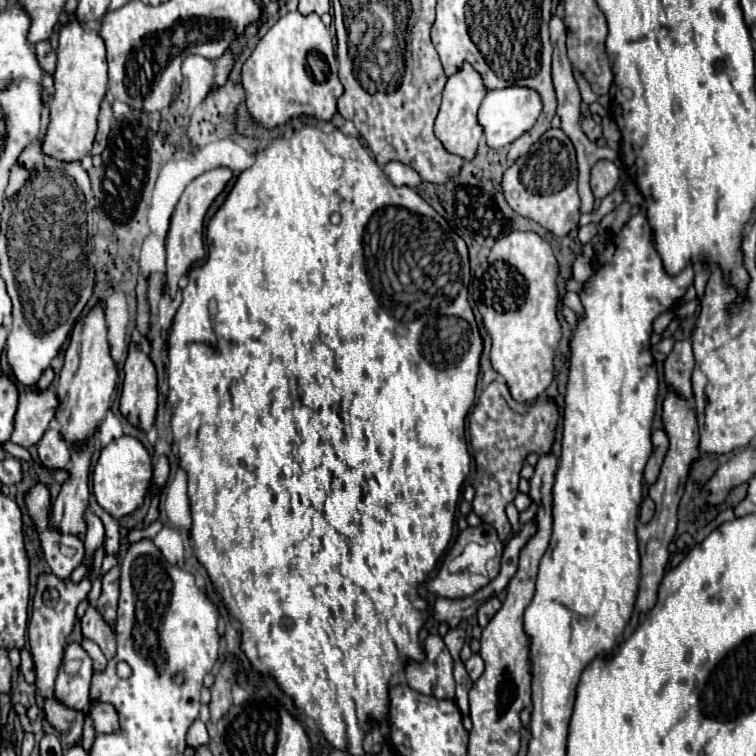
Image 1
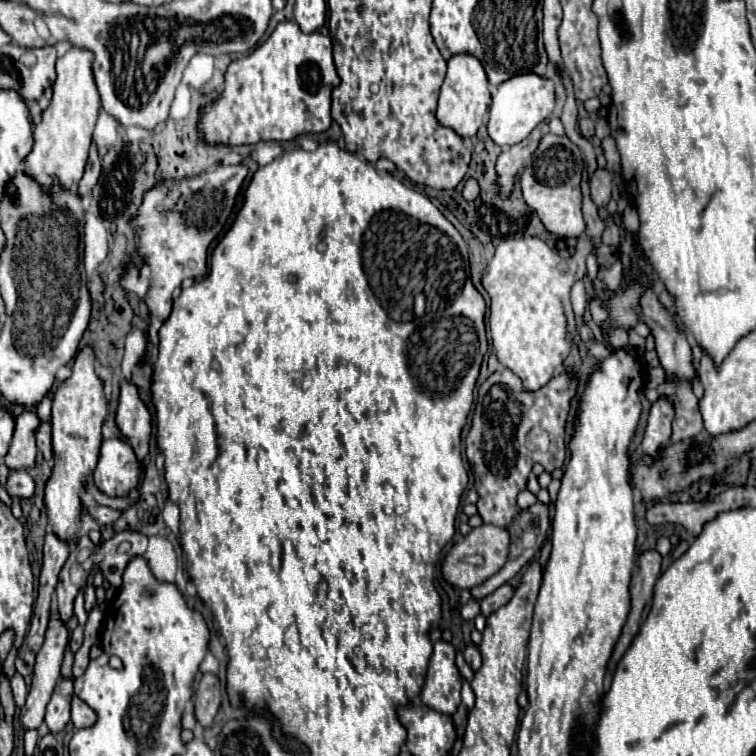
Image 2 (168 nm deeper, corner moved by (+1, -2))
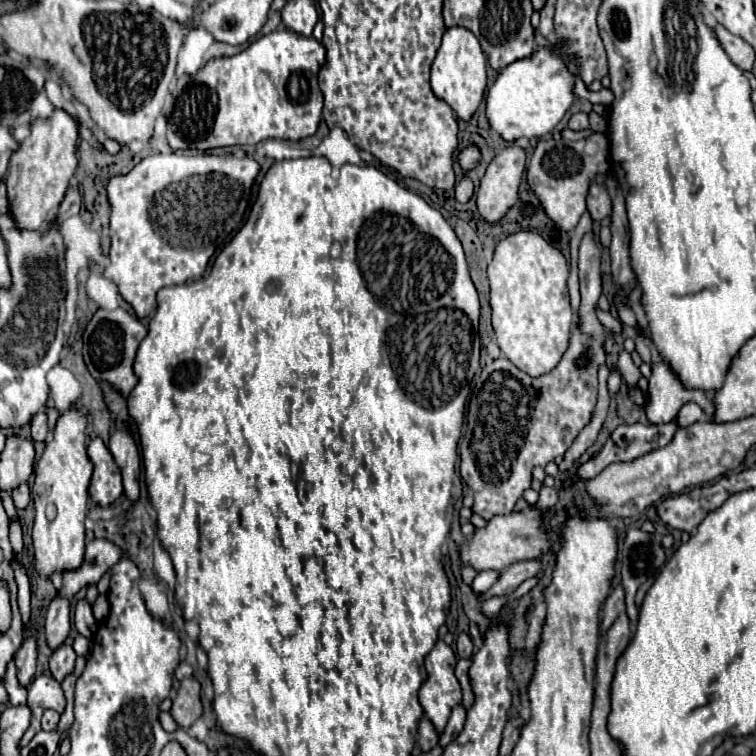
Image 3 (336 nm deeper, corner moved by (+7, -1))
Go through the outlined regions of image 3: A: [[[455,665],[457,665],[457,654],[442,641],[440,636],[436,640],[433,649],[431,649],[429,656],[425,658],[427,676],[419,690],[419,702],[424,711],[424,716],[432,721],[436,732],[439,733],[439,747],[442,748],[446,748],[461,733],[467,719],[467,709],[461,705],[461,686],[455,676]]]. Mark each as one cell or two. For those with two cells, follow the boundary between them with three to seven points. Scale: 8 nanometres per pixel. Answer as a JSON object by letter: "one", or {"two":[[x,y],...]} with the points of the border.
{"A":{"two":[[460,704],[451,711],[441,734]]}}

